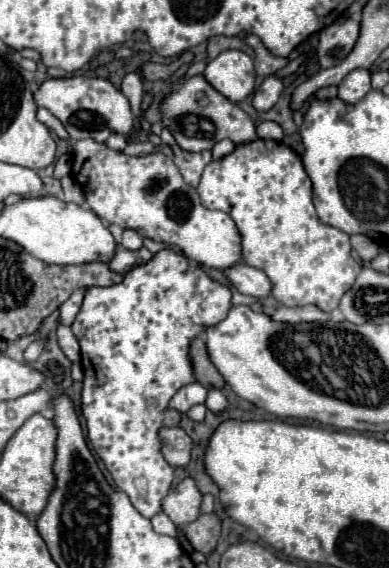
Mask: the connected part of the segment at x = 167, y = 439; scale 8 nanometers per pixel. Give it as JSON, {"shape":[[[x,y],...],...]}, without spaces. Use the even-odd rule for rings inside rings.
{"shape":[[[160,428],[162,456],[170,466],[186,466],[190,460],[192,440],[182,428]]]}

